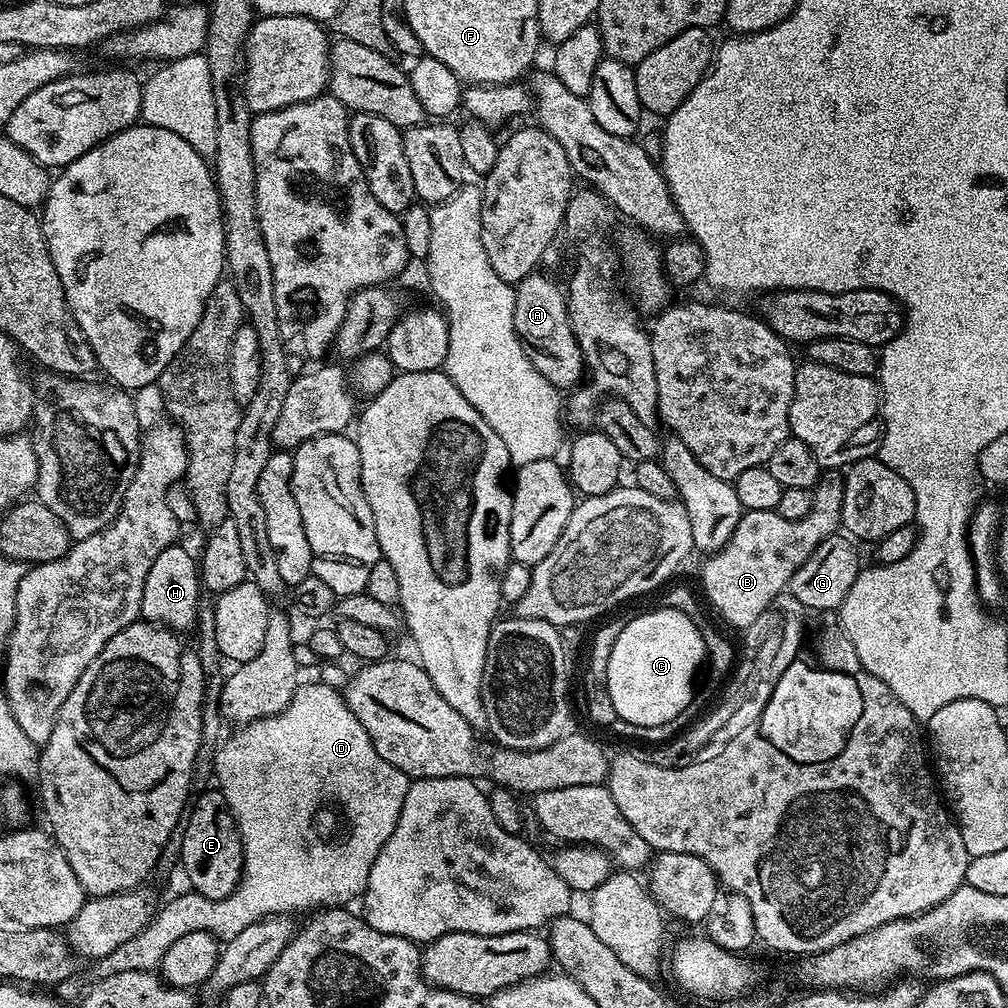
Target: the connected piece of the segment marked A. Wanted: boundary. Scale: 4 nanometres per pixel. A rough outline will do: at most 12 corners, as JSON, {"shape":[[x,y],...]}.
{"shape":[[540,270],[515,285],[514,330],[538,374],[585,375],[565,289]]}

